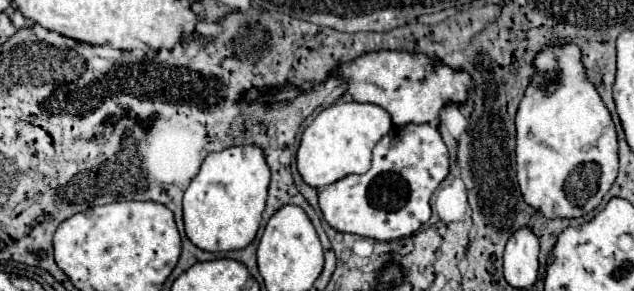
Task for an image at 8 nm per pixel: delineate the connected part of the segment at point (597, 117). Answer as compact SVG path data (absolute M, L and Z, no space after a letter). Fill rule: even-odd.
M565 45L565 47L547 47L543 53L539 53L535 57L535 65L541 69L541 71L547 71L549 75L555 75L559 77L561 81L561 87L551 93L551 95L543 95L541 91L537 91L535 87L529 87L521 105L519 105L519 113L517 113L517 181L519 181L519 189L521 189L521 195L525 199L527 205L531 205L533 209L541 211L543 217L547 219L579 219L587 213L591 213L593 209L597 209L603 201L603 197L607 195L607 191L611 189L611 185L615 183L617 179L617 133L615 133L615 125L611 121L611 115L607 111L607 107L603 105L601 97L597 95L595 87L585 79L585 71L583 71L583 65L581 65L581 53L579 53L579 47L577 45Z

